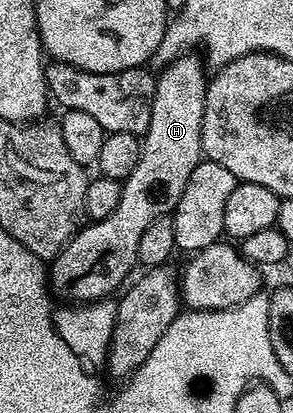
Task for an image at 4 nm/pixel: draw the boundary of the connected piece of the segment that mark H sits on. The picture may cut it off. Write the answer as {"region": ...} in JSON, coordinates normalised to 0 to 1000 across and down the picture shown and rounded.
{"region":[[[652,133],[604,138],[539,177],[468,412],[420,438],[399,508],[386,508],[372,528],[273,552],[171,642],[167,697],[205,729],[321,731],[403,709],[437,685],[444,659],[468,649],[468,593],[481,586],[481,567],[495,567],[522,538],[594,516],[604,489],[618,489],[618,470],[631,470],[645,421],[659,421],[683,387],[696,385],[693,269],[713,194],[703,182],[693,186],[696,148],[676,133]]]}

